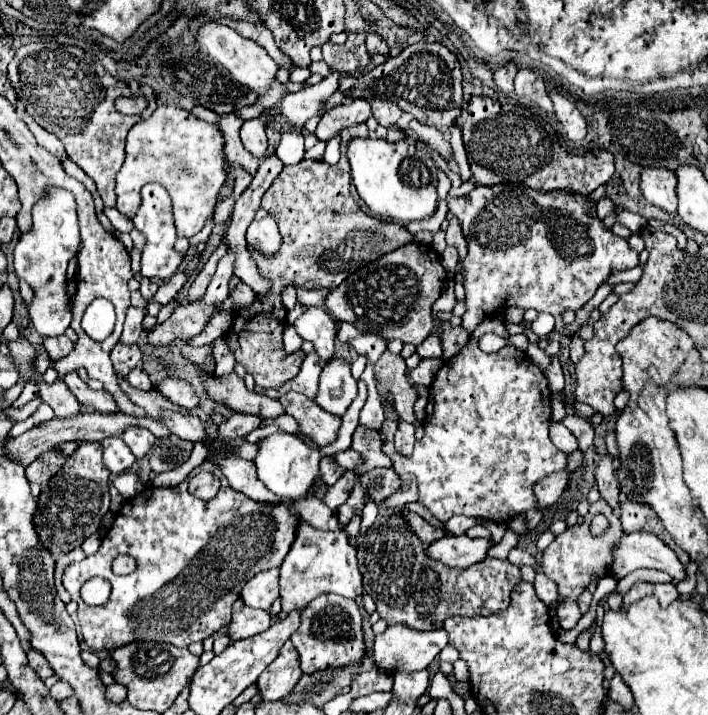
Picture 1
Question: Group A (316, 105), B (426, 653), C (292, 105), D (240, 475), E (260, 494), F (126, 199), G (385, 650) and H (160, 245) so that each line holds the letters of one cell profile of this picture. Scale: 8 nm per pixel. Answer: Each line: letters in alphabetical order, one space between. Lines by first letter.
A C
B G
D E
F
H

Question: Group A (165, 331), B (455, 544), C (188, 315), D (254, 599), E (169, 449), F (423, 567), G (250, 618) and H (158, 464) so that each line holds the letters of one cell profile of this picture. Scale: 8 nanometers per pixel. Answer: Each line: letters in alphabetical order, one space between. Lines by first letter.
A C
B
D
E H
F
G

